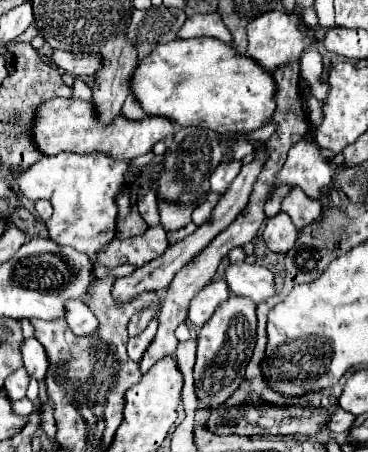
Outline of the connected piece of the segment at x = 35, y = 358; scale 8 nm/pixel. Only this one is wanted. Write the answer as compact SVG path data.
M25 338L21 344L21 358L25 370L37 380L45 378L47 370L47 358L45 358L45 348L35 340L35 338Z

